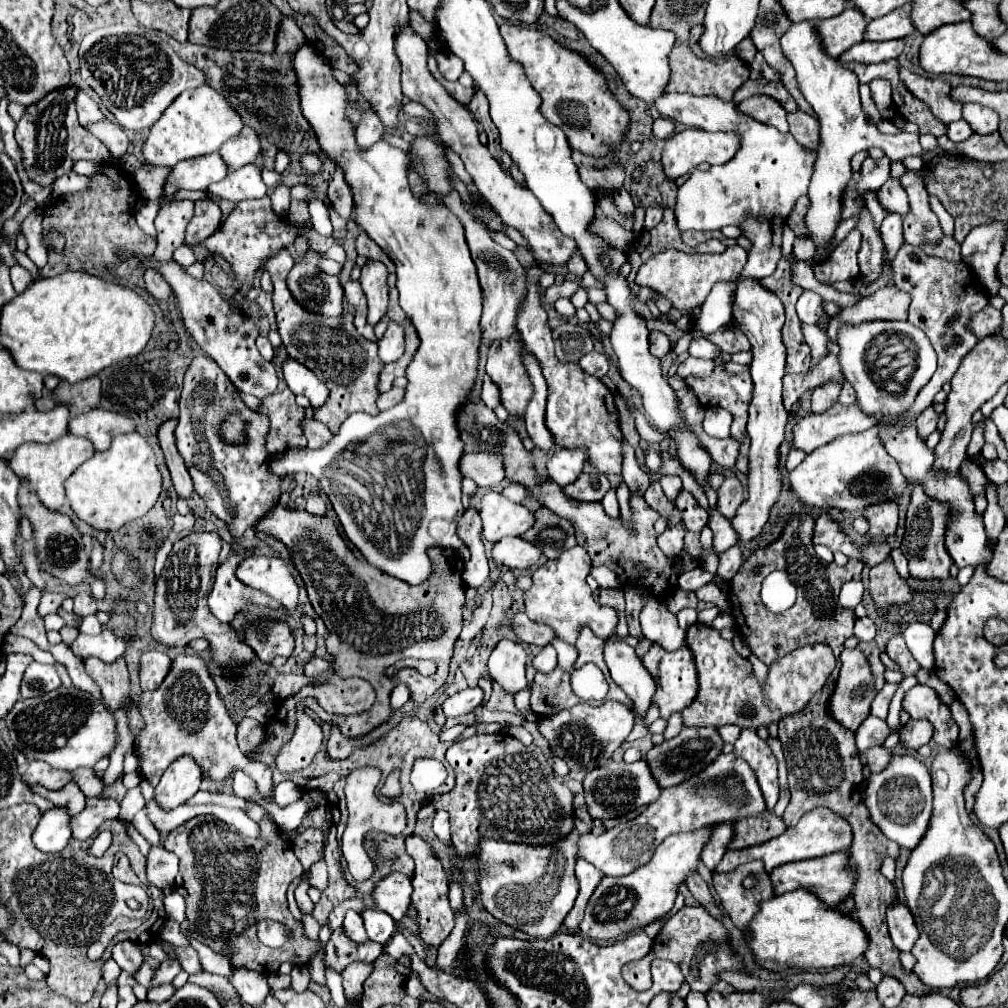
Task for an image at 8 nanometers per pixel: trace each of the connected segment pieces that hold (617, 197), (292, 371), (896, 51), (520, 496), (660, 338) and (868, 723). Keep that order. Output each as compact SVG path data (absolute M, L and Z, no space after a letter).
M625 188L613 192L613 200L615 200L615 204L617 204L617 208L619 208L621 212L633 212L633 210L635 210L633 200L631 200L631 194L629 194L629 190L625 190Z
M287 358L283 362L283 378L295 394L307 396L311 406L317 408L327 400L327 394L329 394L327 386L323 382L319 382L319 378L307 366L303 366L301 362Z
M863 40L861 44L853 46L847 50L847 54L839 56L841 62L863 62L863 64L873 64L873 62L885 62L891 58L897 58L905 48L905 40L881 40L881 42L869 42Z
M511 484L509 488L503 490L503 494L513 502L523 502L525 498L529 498L529 490L525 486L521 486L521 484Z
M653 330L651 336L649 336L649 340L651 340L651 350L653 350L653 354L657 358L663 358L665 354L669 354L671 342L669 342L669 336L667 334L663 334L659 330Z
M869 716L861 728L855 732L857 736L857 748L865 748L865 744L877 744L877 746L883 746L885 738L889 736L889 726L885 720L879 720L879 718L873 718Z

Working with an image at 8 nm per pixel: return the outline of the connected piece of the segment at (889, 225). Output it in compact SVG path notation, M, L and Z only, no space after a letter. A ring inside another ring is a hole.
M887 214L881 224L881 238L887 252L887 262L891 262L905 244L901 230L903 230L903 218L899 214Z

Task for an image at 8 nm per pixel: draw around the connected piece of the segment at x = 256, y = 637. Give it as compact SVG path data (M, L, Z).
M259 622L247 628L245 640L255 650L261 662L271 664L277 656L291 656L293 652L293 634L285 622Z

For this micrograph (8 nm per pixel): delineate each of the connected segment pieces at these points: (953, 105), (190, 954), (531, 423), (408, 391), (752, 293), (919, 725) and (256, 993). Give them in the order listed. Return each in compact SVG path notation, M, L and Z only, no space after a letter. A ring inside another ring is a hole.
M905 68L899 70L901 80L905 82L905 86L923 102L929 104L929 108L933 110L933 114L945 122L951 124L955 120L961 120L961 108L963 104L951 98L951 84L939 78L923 78L919 74L913 74Z
M175 948L175 950L177 950L177 956L181 958L181 966L187 974L201 974L203 972L199 956L193 948Z
M523 352L523 362L527 366L527 372L531 376L531 382L535 386L535 394L529 402L529 410L525 414L525 424L529 438L535 444L535 450L539 452L553 452L555 440L549 428L545 426L545 404L547 404L547 382L541 374L541 368L533 356Z
M303 46L303 48L301 48L301 50L299 50L299 52L297 52L297 54L295 54L295 60L293 60L293 66L295 66L295 70L297 70L297 78L299 78L299 86L301 86L301 110L303 110L303 114L305 114L305 118L307 118L307 120L309 120L309 124L311 124L311 126L313 126L313 130L315 130L315 134L317 134L317 138L319 138L319 144L321 144L321 150L325 150L325 152L327 152L327 154L329 154L329 156L331 156L331 158L333 158L333 160L335 160L335 162L339 162L339 164L341 164L341 166L343 166L343 168L345 168L345 178L347 178L347 182L349 182L349 186L351 186L351 192L353 192L353 200L355 200L355 220L357 220L357 224L359 224L359 226L361 226L361 228L363 228L363 230L365 230L365 232L367 232L367 234L369 234L369 238L371 238L371 240L375 240L375 242L377 242L377 244L379 244L379 246L381 246L381 248L383 248L383 252L385 252L385 254L387 254L387 256L389 256L389 258L391 258L391 260L393 260L393 262L395 262L395 266L397 266L397 290L399 290L399 304L401 304L401 308L403 308L403 310L405 310L405 314L407 314L407 316L409 316L409 320L411 320L411 322L413 322L413 326L415 326L415 330L417 330L417 336L419 336L419 340L421 340L421 344L419 344L419 348L417 348L417 352L415 352L415 356L413 356L413 362L411 362L411 364L409 364L409 366L407 366L407 372L405 372L405 376L407 376L407 382L409 382L409 384L407 384L407 388L405 388L405 396L403 396L403 400L401 400L401 402L399 402L399 404L397 404L397 406L393 406L393 408L389 408L389 410L385 410L385 412L379 412L379 414L377 414L377 416L367 416L367 414L351 414L351 416L349 416L349 418L347 418L347 420L345 420L345 422L343 422L343 424L341 424L341 428L339 428L339 432L337 432L337 434L333 434L333 438L331 438L331 442L327 442L327 444L325 444L325 446L321 446L321 448L317 448L317 450L311 450L311 448L301 448L301 450L287 450L287 452L285 452L285 454L283 454L283 456L281 456L281 460L277 460L277 462L271 462L271 470L273 470L273 472L275 472L275 474L281 474L281 476L287 476L287 474L291 474L291 472L305 472L305 474L313 474L313 476L315 476L315 478L317 478L317 482L319 482L319 486L321 486L321 488L323 488L323 492L325 492L325 494L327 494L327 498L329 498L329 500L331 500L331 506L333 506L333 510L335 510L335 514L337 514L337 518L339 518L339 522L341 522L341 526L343 526L343 532L345 532L345 536L347 536L347 538L349 538L349 542L351 542L351 544L353 544L353 546L355 546L355 548L357 548L357 550L359 550L359 552L361 552L361 554L363 554L363 558L365 558L365 560L367 560L367 562L369 562L369 564L371 564L371 566L375 566L375 568L379 568L379 570L381 570L381 572L385 572L385 574L389 574L389 576L393 576L393 578L399 578L399 580L403 580L403 582L407 582L407 584L410 584L410 585L418 585L418 584L421 584L421 582L425 582L425 580L427 580L427 578L429 578L429 576L431 576L431 572L433 572L433 566L431 566L431 558L429 558L429 554L427 554L427 550L429 550L429 548L431 548L431 546L441 546L441 548L453 548L453 550L457 550L457 552L459 552L459 554L461 554L461 558L463 558L463 560L465 560L465 562L467 562L467 560L469 560L469 550L467 550L467 548L465 548L465 544L463 544L463 542L461 542L461 540L459 540L459 536L457 536L457 522L459 522L459 518L461 518L461 516L463 516L463 512L465 512L465 508L463 508L463 504L461 504L461 480L463 480L463 476L461 476L461 470L459 470L459 460L461 460L461 456L463 456L463 448L465 448L465 442L463 442L463 440L461 440L461 436L459 436L459 428L457 428L457 416L459 416L459 410L461 410L461 406L465 406L465 402L469 402L469 398L471 398L471 392L473 392L473 388L475 388L475 382L477 382L477 368L479 368L479 352L481 352L481 328L479 328L479 320L481 320L481 300L483 300L483 292L481 292L481 286L479 286L479 276L477 276L477 268L475 268L475 264L473 264L473 260L471 260L471 254L469 254L469 248L467 248L467 242L465 242L465 236L463 236L463 226L461 226L461 222L459 222L459 220L457 220L457 218L455 218L455 216L453 216L453 214L451 214L451 212L449 212L449 208L447 208L447 206L443 206L443 204L441 204L441 202L437 202L437 200L433 200L433 198L429 198L429 200L427 200L427 204L425 204L425 202L421 202L421 200L417 200L417 198L415 198L415 196L413 196L413 194L411 194L411 188L409 188L409 182L407 182L407 162L409 162L409 160L407 160L407 154L405 154L405 152L403 152L403 150L401 150L401 148L393 148L393 146L389 146L389 144L387 144L387 142L383 142L383 140L379 140L379 142L375 142L375 144L373 144L373 146L371 146L371 148L369 148L369 150L365 150L365 152L361 152L361 150L359 150L359 148L357 148L357 144L355 144L355 138L353 138L353 126L351 126L351 124L349 124L349 122L347 122L347 120L345 120L345 110L347 110L347 106L349 106L349 102L347 102L347 94L345 94L345 88L343 88L343 86L341 86L341 84L339 84L339 82L337 82L337 80L335 80L335 78L333 78L333 76L331 76L331 64L329 64L329 60L327 60L327 58L323 58L323 56L321 56L321 54L317 54L317 52L315 52L315 50L311 50L311 48L309 48L309 46ZM385 428L395 428L395 438L397 438L397 446L393 446L393 448L391 448L391 450L385 450L385 452L383 452L383 466L381 466L381 468L379 468L379 466L377 466L377 464L373 464L373 462L369 462L369 460L373 460L373 458L379 458L379 452L375 452L375 450L373 450L373 448L375 448L375 446L377 446L377 444L381 444L381 438L379 438L379 436L383 436L383 434L385 434L385 432L383 432L383 430L385 430ZM413 428L417 428L417 430L419 430L419 434L421 434L421 438L413 438ZM429 458L435 458L435 460L437 460L437 462L439 462L439 470L427 470L427 462L429 462ZM345 478L355 478L355 480L357 480L357 482L361 482L361 484L365 484L365 486L367 486L367 488L369 488L369 494L371 494L371 502L363 502L363 500L361 500L361 498L359 498L359 496L357 496L357 490L355 490L355 488L351 488L351 486L347 486L347 484L345 484Z
M747 278L739 282L735 304L733 304L733 324L749 338L753 350L753 362L751 362L753 400L749 406L749 422L747 422L747 432L751 438L749 476L747 476L749 498L741 504L741 510L737 510L737 516L731 520L741 542L747 542L761 532L783 488L783 476L779 468L779 446L785 440L785 426L789 418L782 400L785 346L781 342L781 328L784 322L784 306L775 292L767 290L755 278Z
M909 720L899 732L901 742L913 750L927 744L931 740L931 734L933 734L933 724L927 720Z
M233 966L233 974L229 978L231 986L239 992L241 998L249 1004L261 1004L265 1000L265 994L269 994L269 984L265 974L257 974L255 970L245 970Z

